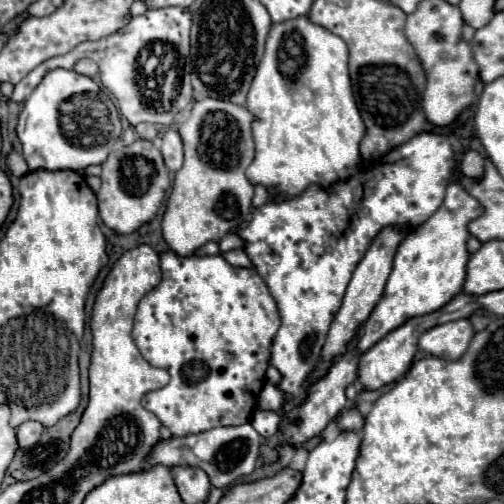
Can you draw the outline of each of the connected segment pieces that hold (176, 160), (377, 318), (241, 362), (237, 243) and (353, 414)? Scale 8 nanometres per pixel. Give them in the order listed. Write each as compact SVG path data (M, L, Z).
M166 130L162 136L162 144L160 144L162 156L166 166L176 172L182 166L182 158L184 158L184 150L182 150L182 138L176 130Z
M458 182L446 188L442 206L424 224L410 230L400 242L384 294L362 326L362 336L356 344L358 352L366 352L370 346L374 346L380 338L398 328L408 318L430 314L442 308L458 292L462 292L466 264L470 258L466 250L466 240L470 236L468 222L482 214L484 208L480 206L480 202L474 200L474 196L470 196Z
M174 252L162 256L162 282L148 292L134 318L134 342L142 356L156 368L170 372L170 382L142 398L142 406L158 416L172 436L188 436L218 426L250 422L258 394L266 382L270 346L280 328L280 316L272 294L254 268L236 268L222 254L180 258Z
M226 234L222 240L220 240L220 252L230 252L230 250L236 250L236 248L242 248L242 240L236 236L236 234Z
M350 406L346 410L348 410L348 414L340 414L340 428L360 432L364 428L364 416L360 414L360 410L356 406Z

